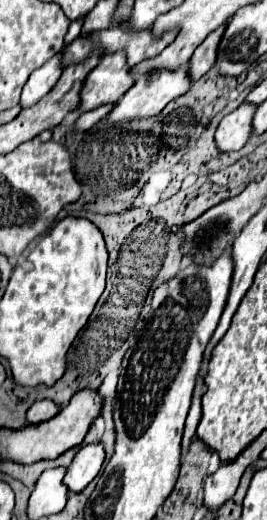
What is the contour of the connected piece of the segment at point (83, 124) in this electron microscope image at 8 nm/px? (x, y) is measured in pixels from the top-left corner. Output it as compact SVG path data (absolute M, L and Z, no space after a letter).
M104 104L96 110L90 110L90 112L84 112L76 122L74 122L74 130L80 130L80 132L86 132L90 130L94 124L98 124L110 110L112 110L114 104Z

